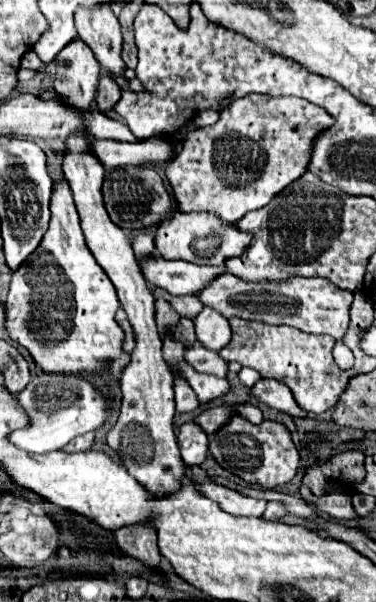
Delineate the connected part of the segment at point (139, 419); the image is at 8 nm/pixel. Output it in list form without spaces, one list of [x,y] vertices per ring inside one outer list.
[[[81,130],[73,132],[73,136],[69,134],[69,138],[65,140],[63,172],[75,196],[75,206],[81,216],[81,230],[87,248],[91,250],[99,266],[105,270],[109,280],[113,282],[121,308],[127,312],[129,324],[135,332],[135,350],[131,352],[131,360],[121,370],[121,378],[119,378],[119,386],[123,394],[121,414],[117,424],[107,436],[107,444],[119,452],[121,462],[131,476],[135,476],[147,490],[165,496],[177,490],[181,486],[181,480],[189,476],[185,474],[177,438],[173,432],[173,416],[175,416],[173,374],[169,372],[169,366],[161,354],[163,342],[155,324],[155,298],[135,260],[133,248],[129,244],[129,236],[125,236],[125,232],[119,226],[115,226],[107,216],[101,196],[103,164],[97,160],[97,156],[93,156],[89,148],[89,138]]]

